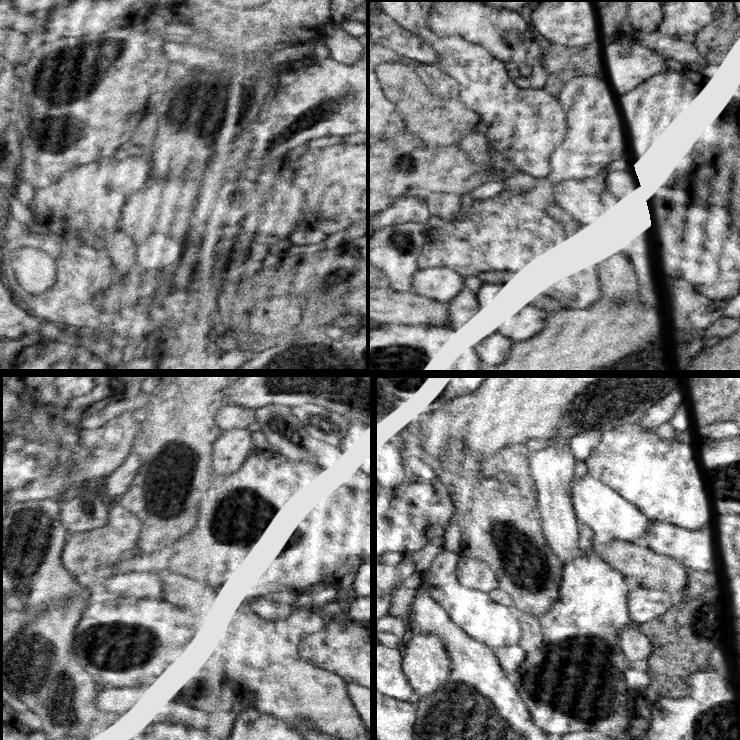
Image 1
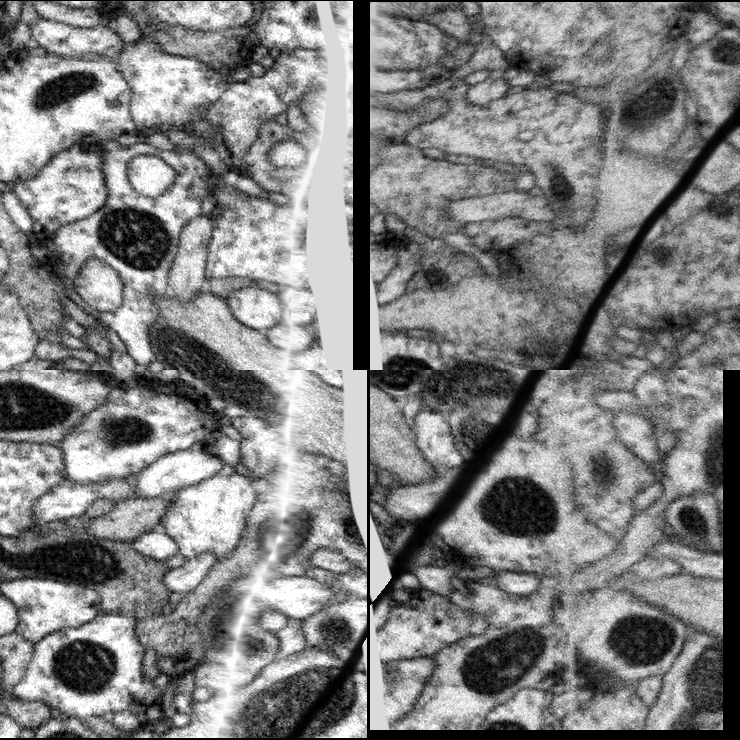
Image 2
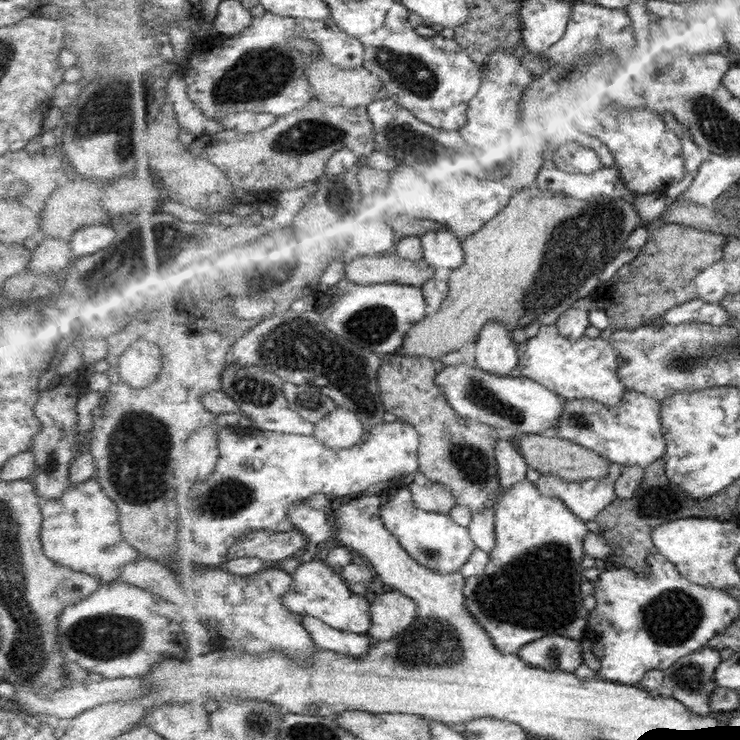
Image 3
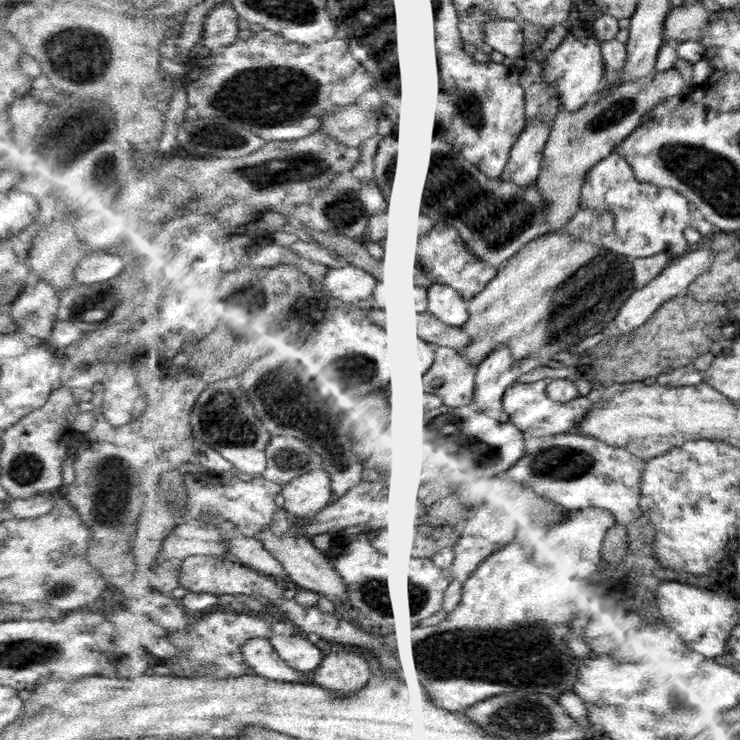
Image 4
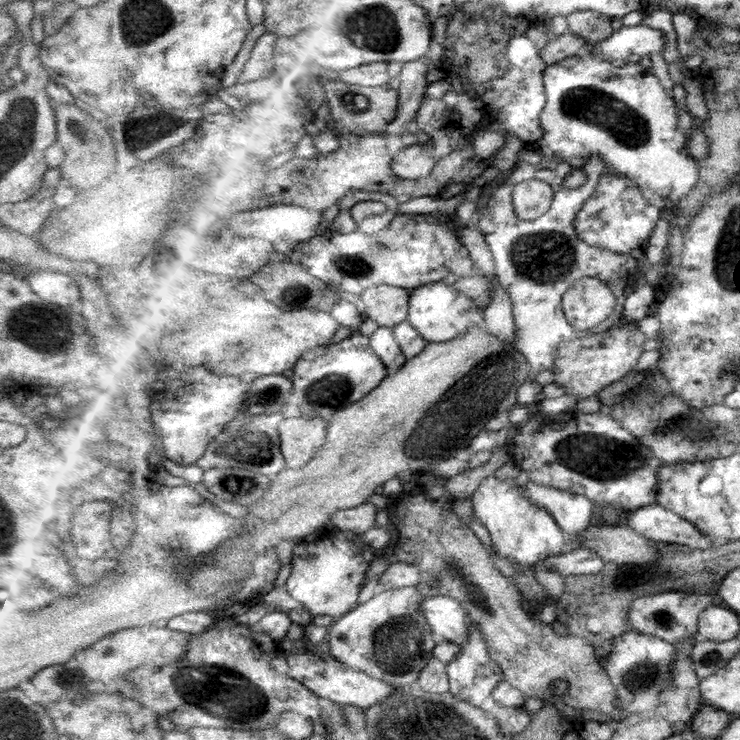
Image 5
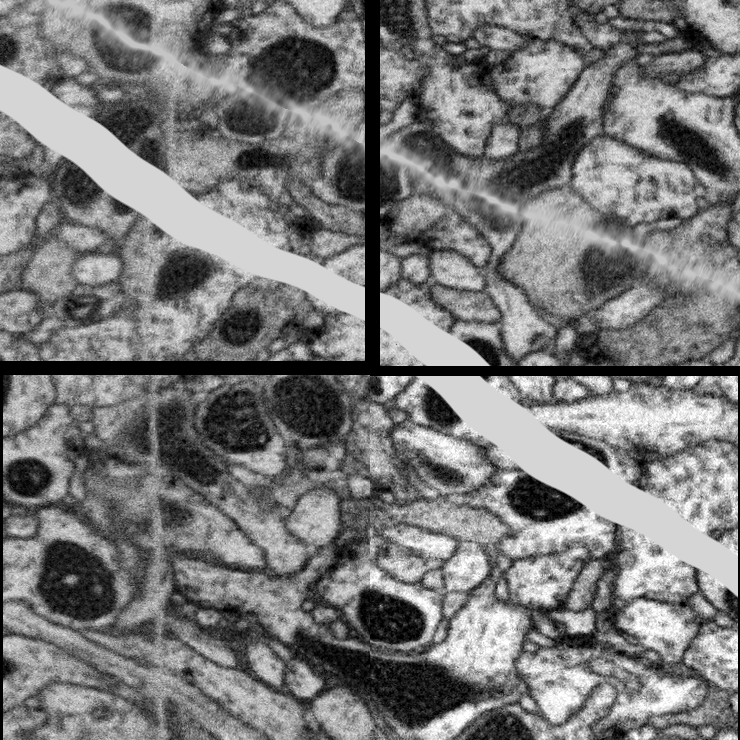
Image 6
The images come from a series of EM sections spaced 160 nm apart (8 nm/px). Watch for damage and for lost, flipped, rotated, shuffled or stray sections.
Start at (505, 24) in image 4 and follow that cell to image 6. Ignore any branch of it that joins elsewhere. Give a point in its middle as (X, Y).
(496, 38)

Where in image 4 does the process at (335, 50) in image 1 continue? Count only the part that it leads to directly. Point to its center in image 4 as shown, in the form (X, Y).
(223, 31)

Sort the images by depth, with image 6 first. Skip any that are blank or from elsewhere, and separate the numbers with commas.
6, 4, 3, 1, 2, 5

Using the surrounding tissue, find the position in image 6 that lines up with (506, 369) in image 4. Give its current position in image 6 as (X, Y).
(527, 342)

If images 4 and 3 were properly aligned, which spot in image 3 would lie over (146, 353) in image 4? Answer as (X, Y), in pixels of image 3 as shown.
(161, 312)

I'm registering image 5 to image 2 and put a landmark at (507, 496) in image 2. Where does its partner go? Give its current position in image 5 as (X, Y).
(192, 542)

